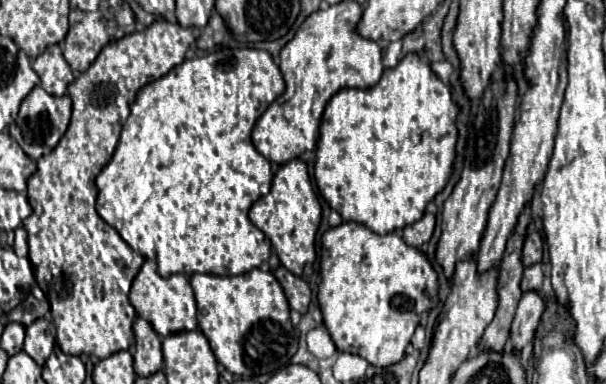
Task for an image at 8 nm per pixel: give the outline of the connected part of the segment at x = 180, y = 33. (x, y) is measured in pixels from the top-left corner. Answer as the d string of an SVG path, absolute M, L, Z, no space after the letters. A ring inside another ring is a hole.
M154 21L144 31L134 31L132 35L110 41L98 55L102 65L96 59L96 63L88 71L84 71L78 79L74 79L68 85L68 95L72 97L72 119L68 131L50 155L38 159L38 169L28 181L28 201L32 205L32 214L22 221L28 235L28 259L34 267L38 287L50 301L52 319L56 325L56 341L64 353L86 353L104 359L116 351L128 349L134 343L132 319L136 319L136 311L128 301L128 291L144 259L136 251L132 251L132 247L120 237L120 233L96 213L94 203L98 191L94 185L94 177L112 157L122 131L114 99L122 95L128 103L132 103L140 87L164 77L170 69L184 61L190 43L194 43L198 35L200 29L196 27L180 27L178 23Z

